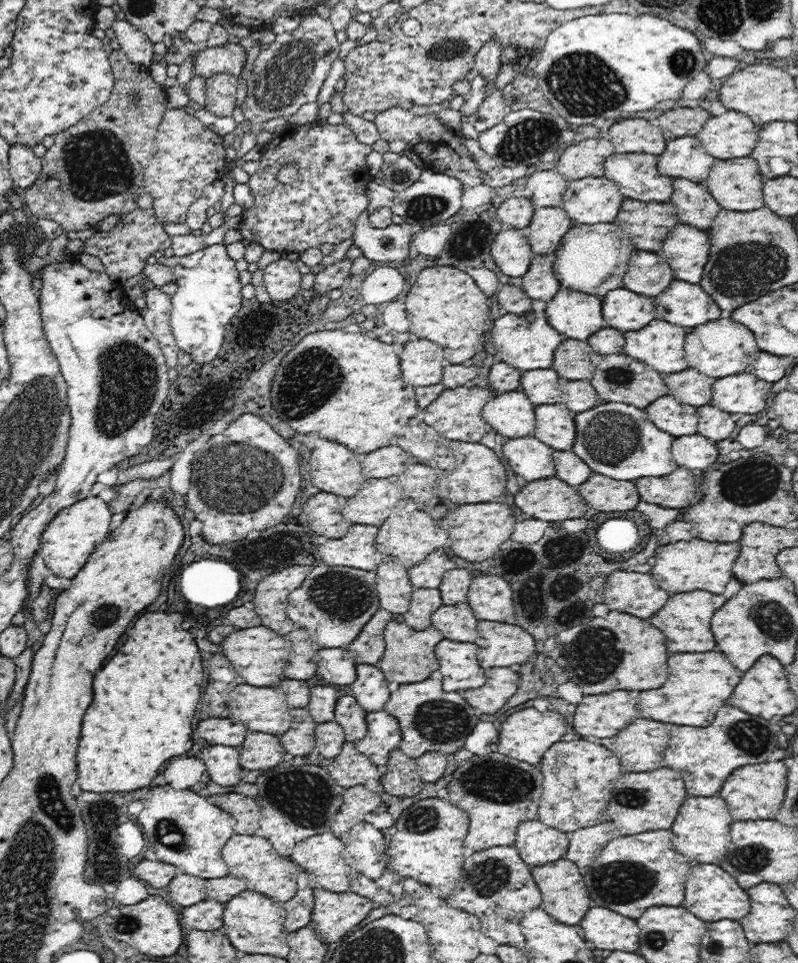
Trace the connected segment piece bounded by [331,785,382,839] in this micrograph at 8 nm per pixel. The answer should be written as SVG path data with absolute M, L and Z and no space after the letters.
M364 785L345 789L343 803L335 814L331 831L339 838L345 838L355 823L364 822L364 816L376 812L382 804L381 795L370 791Z

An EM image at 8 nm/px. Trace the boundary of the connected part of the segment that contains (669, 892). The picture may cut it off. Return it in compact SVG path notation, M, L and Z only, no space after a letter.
M671 829L613 838L592 864L579 868L590 900L629 919L637 919L656 904L680 906L685 896L685 880L693 862L674 848Z

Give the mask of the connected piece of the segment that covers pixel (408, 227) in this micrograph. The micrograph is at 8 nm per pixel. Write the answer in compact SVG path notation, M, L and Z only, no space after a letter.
M364 210L356 221L350 239L352 245L362 250L362 256L374 262L402 262L408 260L410 242L417 228L408 223L387 227L373 227L368 221L369 213Z

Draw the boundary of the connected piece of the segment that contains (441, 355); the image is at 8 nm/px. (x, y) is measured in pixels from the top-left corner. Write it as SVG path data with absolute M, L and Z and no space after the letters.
M413 338L404 346L400 357L401 377L411 387L442 383L446 365L445 350L430 340Z

